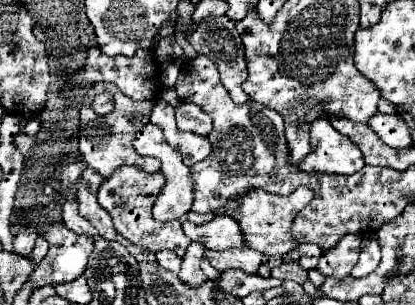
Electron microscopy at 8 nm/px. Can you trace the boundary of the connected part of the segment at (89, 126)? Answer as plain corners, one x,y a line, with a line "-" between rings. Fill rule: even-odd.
105,82
93,84
85,96
85,102
81,106
81,128
79,128
79,152
85,160
85,164
89,168
93,168
97,174
101,174
103,178
109,178
109,174
113,174
119,166
129,164
129,166
137,166
145,172
159,172
161,162
157,162
157,158
149,158
149,156
141,156
137,154
137,150
133,148
133,136
137,132
137,128
141,128
143,124
149,122
149,114
153,110
155,102
133,102
131,98
125,98
117,86
109,86
-
101,92
113,92
113,100
115,106
109,114
97,114
93,110
93,98

